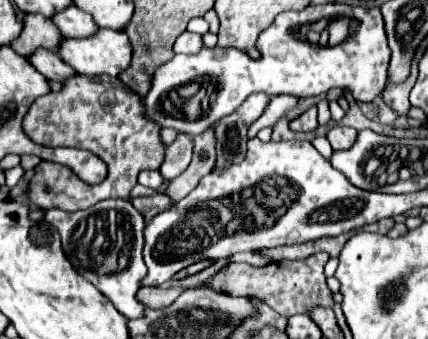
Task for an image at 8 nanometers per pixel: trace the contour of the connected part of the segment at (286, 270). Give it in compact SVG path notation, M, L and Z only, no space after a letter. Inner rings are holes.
M311 255L307 259L299 261L279 261L279 263L269 263L267 267L251 267L247 263L231 261L227 267L223 267L217 275L213 275L207 281L207 287L231 295L231 297L261 297L267 301L267 305L277 311L283 317L291 317L297 313L309 315L315 307L333 307L333 293L327 287L323 267L327 263L329 255Z

